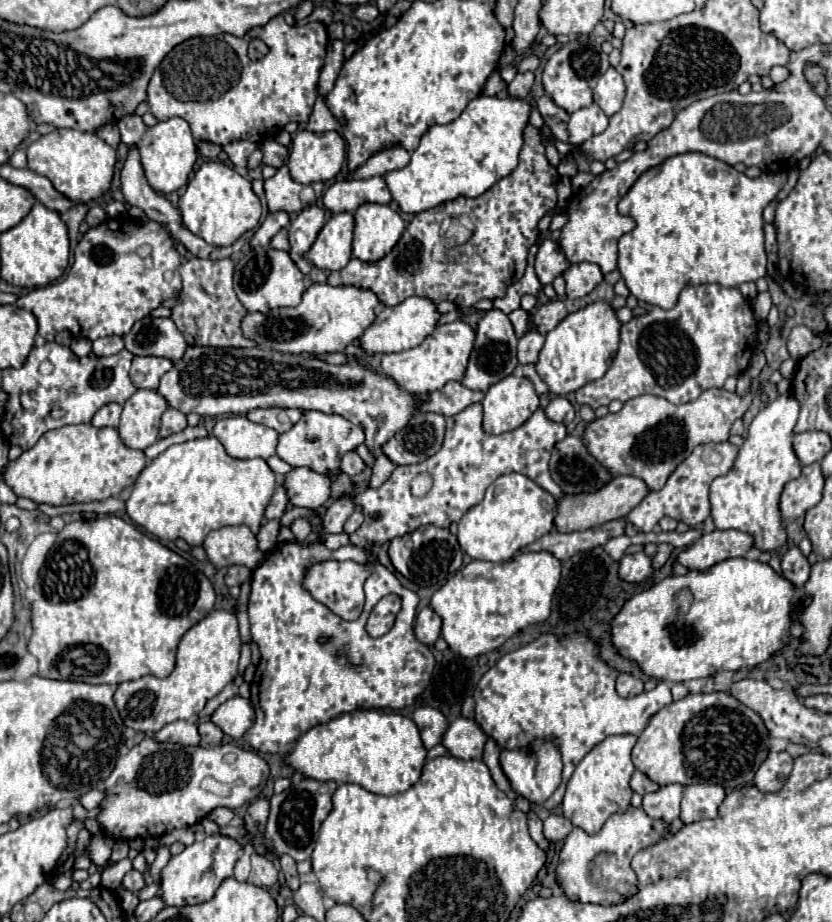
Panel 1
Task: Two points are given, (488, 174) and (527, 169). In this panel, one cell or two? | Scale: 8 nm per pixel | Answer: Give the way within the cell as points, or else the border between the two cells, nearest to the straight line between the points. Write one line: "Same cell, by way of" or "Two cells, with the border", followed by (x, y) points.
Two cells, with the border (474, 198), (483, 196), (484, 192), (490, 190), (494, 184), (497, 184), (502, 178), (506, 178), (508, 174), (512, 174), (516, 170), (524, 142)

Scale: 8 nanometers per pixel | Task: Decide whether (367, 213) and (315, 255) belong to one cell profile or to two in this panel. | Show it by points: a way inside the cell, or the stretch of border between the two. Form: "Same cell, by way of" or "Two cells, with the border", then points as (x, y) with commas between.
Two cells, with the border (353, 213), (353, 217), (355, 220), (352, 242), (353, 257)

